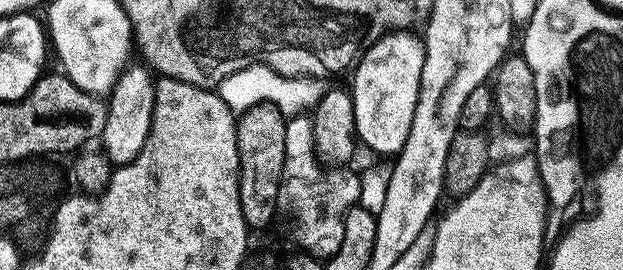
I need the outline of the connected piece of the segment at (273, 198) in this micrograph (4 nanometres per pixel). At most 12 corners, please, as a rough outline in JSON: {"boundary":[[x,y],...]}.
{"boundary":[[258,103],[237,117],[240,206],[274,220],[287,117]]}

